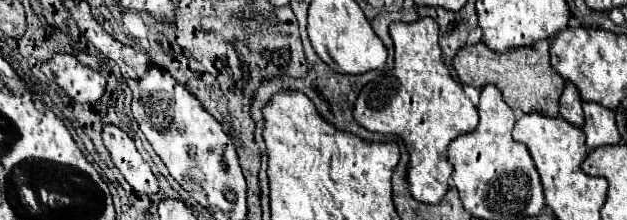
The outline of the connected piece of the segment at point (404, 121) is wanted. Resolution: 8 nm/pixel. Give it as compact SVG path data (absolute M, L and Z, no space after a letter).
M427 16L409 24L393 22L391 38L395 42L391 84L367 84L357 96L353 118L369 132L401 136L411 154L409 188L413 198L425 204L439 204L449 190L453 170L447 160L447 146L457 136L475 130L479 114L473 102L465 96L463 86L451 78L441 60L437 22L433 18Z

